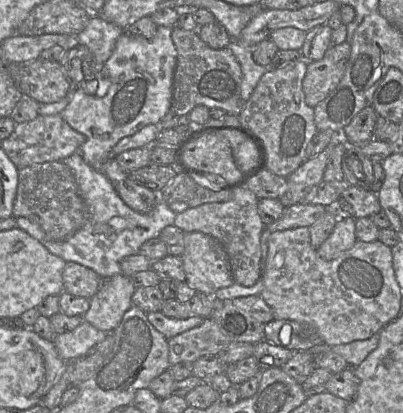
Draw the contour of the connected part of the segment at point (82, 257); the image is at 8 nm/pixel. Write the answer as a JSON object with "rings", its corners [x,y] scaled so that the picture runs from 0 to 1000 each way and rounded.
{"rings":[[[191,366],[156,387],[179,412],[201,477],[223,513],[213,542],[169,581],[124,581],[102,550],[65,525],[40,528],[42,550],[65,559],[109,593],[129,615],[164,634],[189,634],[233,654],[251,673],[303,663],[298,634],[308,622],[345,615],[347,598],[367,581],[395,574],[400,559],[432,545],[437,516],[402,482],[362,518],[342,516],[315,499],[285,460],[280,443],[253,419],[218,400]]]}

